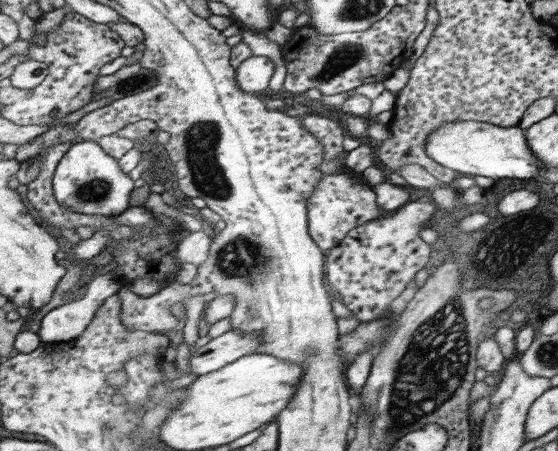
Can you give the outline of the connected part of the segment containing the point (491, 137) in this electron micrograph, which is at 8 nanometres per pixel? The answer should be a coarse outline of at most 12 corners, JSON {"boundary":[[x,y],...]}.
{"boundary":[[447,122],[428,154],[460,175],[526,180],[539,160],[517,125]]}

